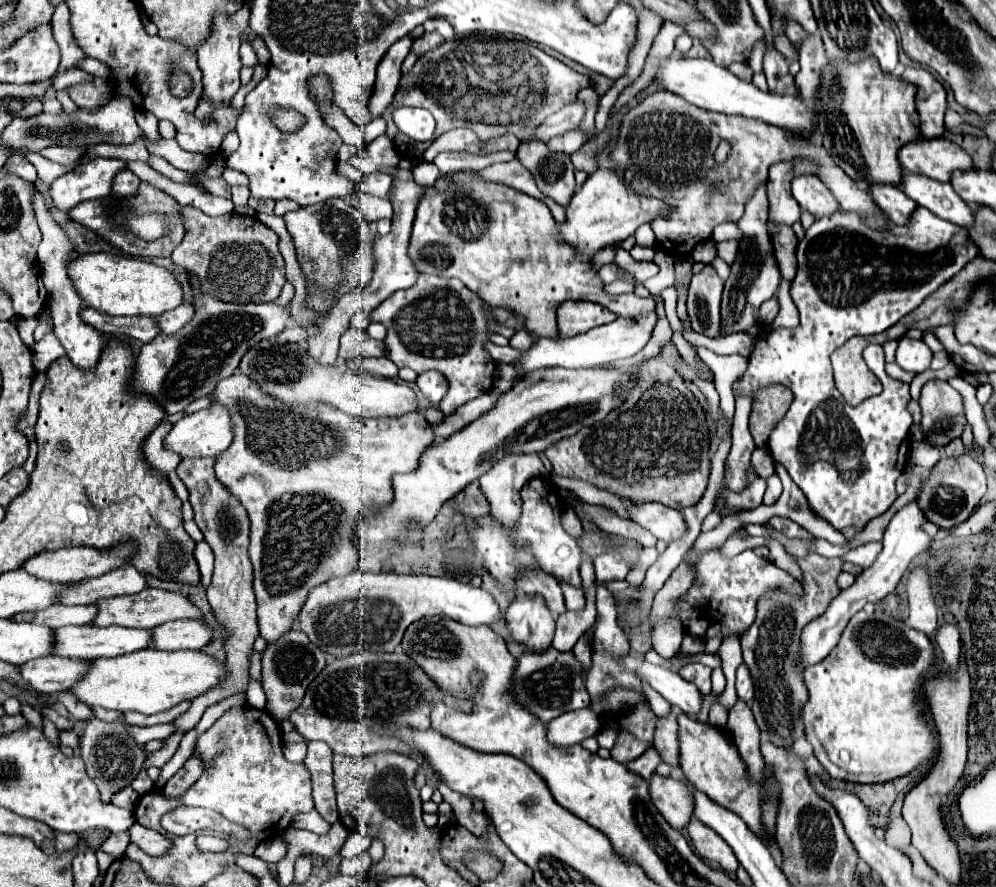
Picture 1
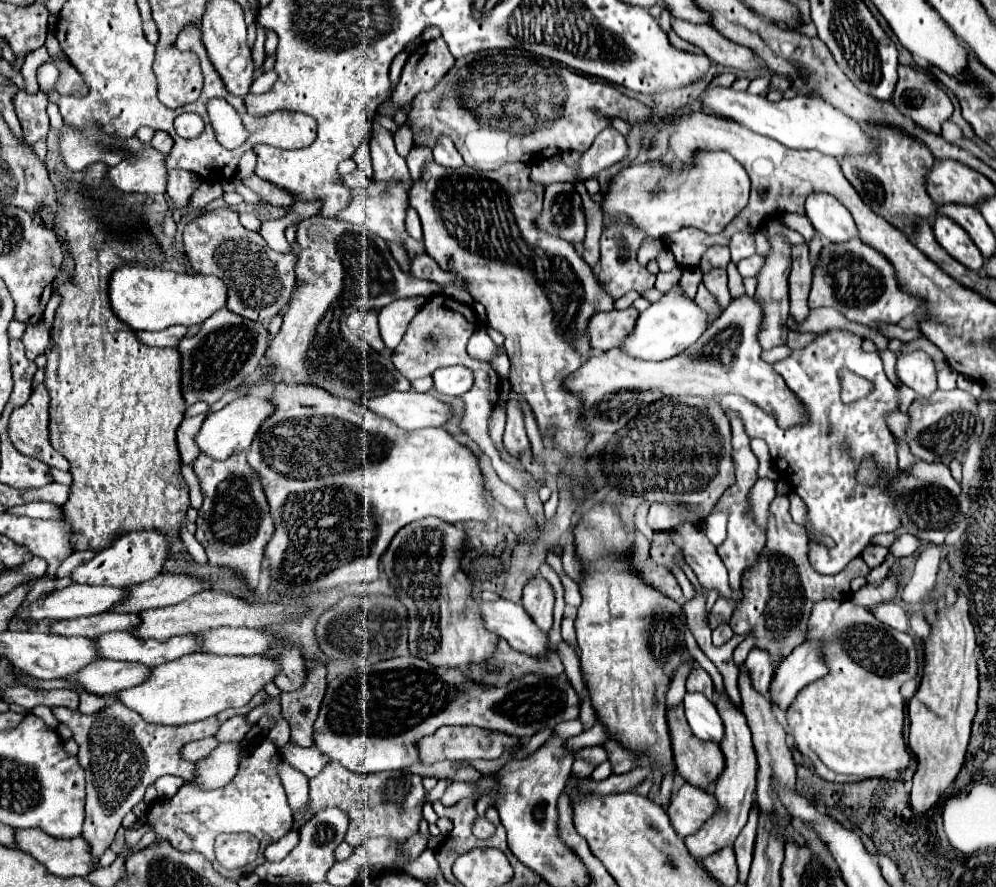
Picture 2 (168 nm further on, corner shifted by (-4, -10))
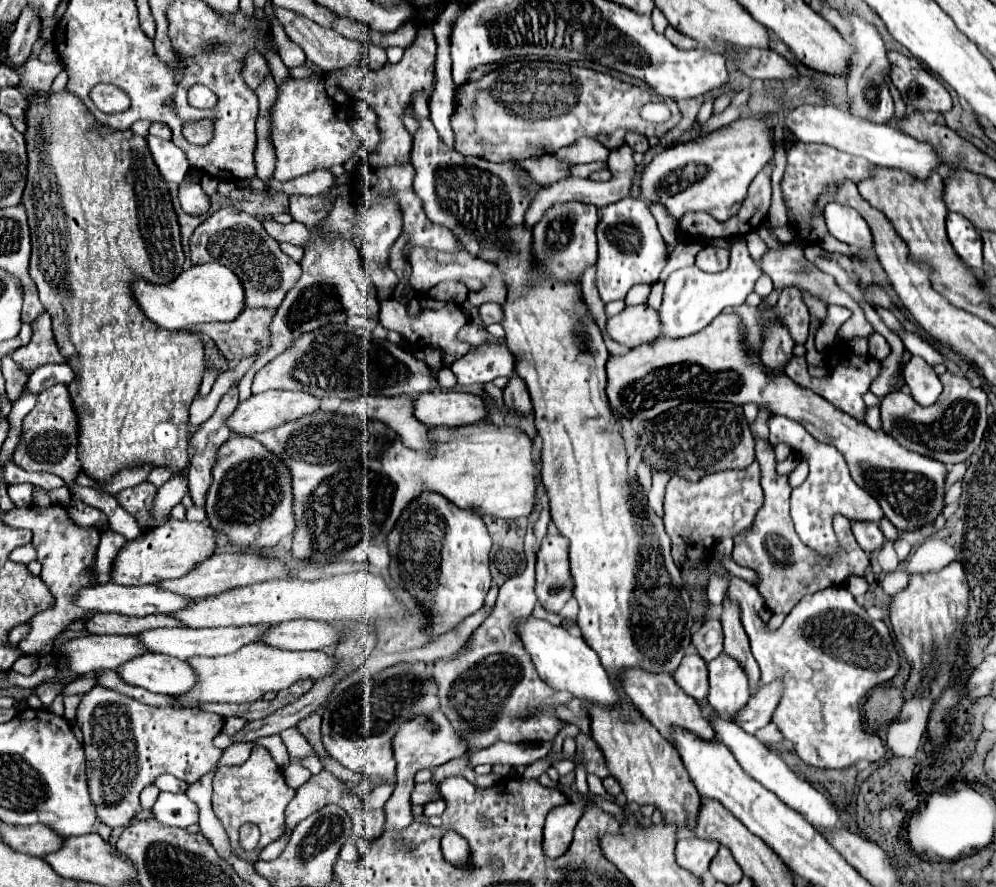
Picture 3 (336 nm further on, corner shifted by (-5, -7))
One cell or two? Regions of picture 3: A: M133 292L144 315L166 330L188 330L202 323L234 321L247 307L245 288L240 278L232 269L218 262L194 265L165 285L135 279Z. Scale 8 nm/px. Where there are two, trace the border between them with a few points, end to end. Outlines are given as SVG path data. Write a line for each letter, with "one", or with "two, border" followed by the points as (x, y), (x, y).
A: one

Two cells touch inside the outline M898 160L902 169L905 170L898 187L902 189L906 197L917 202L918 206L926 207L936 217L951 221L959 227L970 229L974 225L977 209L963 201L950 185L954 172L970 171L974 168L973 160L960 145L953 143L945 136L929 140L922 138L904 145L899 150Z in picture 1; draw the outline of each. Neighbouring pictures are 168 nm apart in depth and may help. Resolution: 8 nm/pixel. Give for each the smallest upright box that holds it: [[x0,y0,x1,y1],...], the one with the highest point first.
[[898,138,974,183],[898,172,976,229]]

